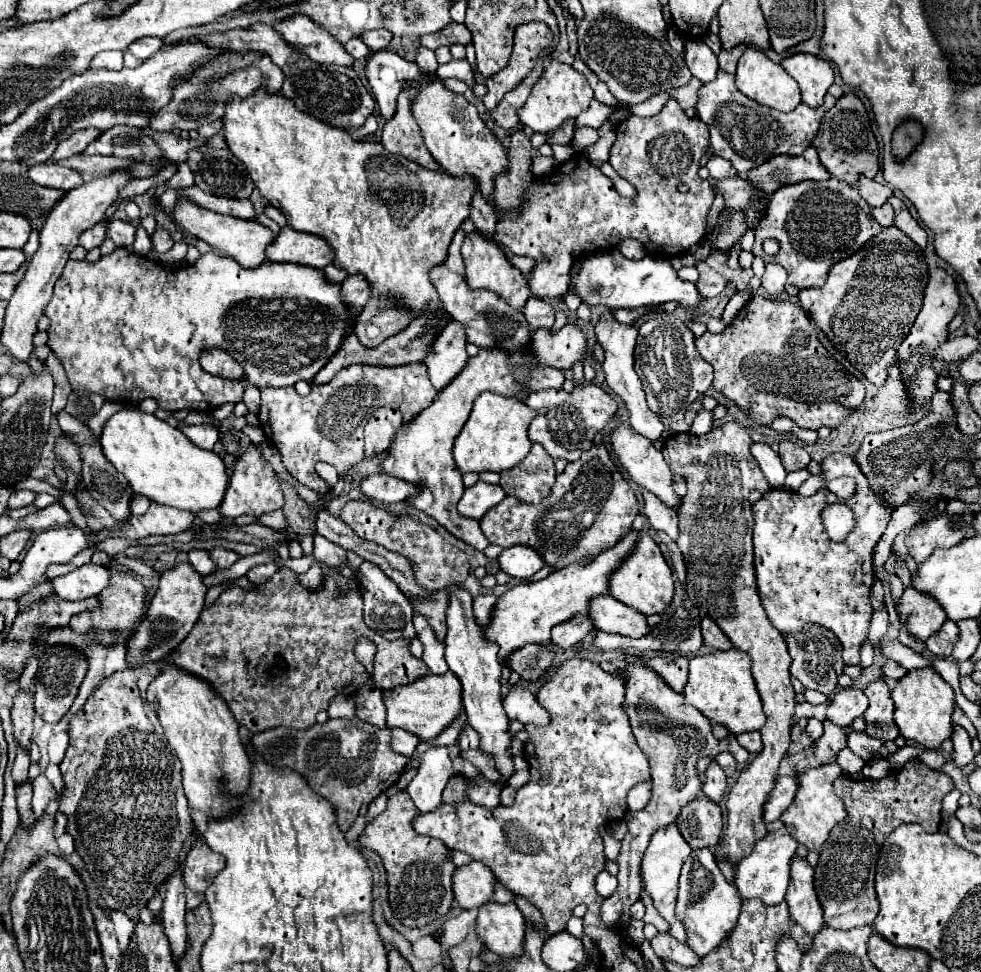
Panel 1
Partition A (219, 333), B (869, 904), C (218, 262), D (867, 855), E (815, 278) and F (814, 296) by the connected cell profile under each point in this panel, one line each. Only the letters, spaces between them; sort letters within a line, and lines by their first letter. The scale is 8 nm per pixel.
A C
B D
E
F

